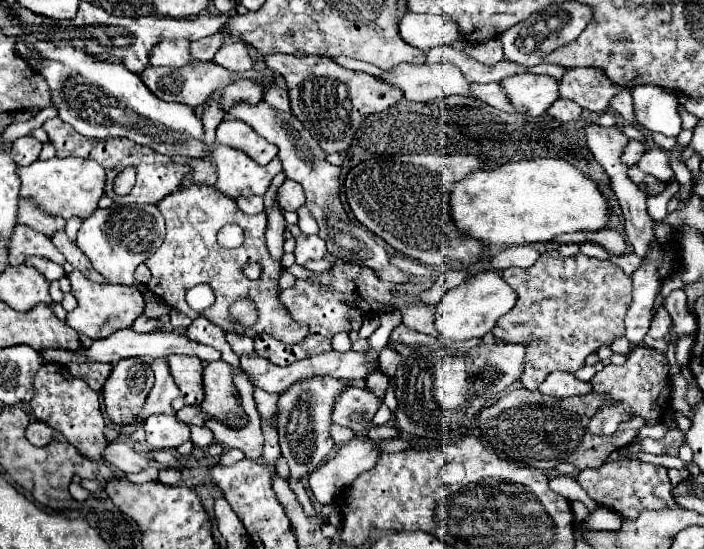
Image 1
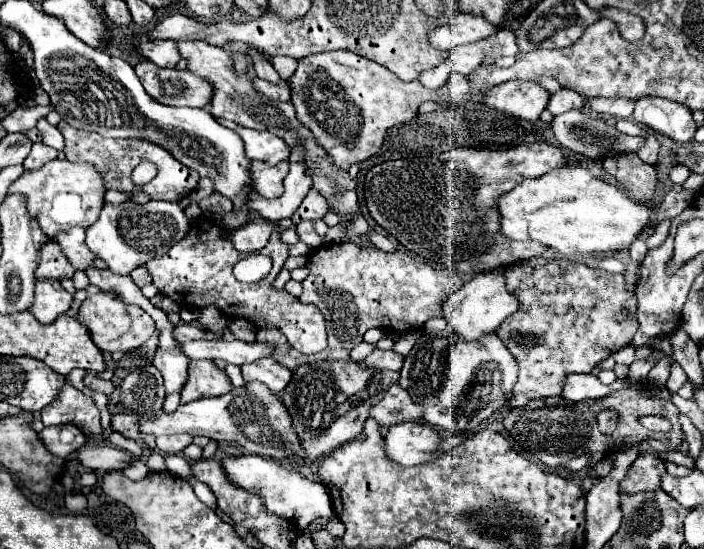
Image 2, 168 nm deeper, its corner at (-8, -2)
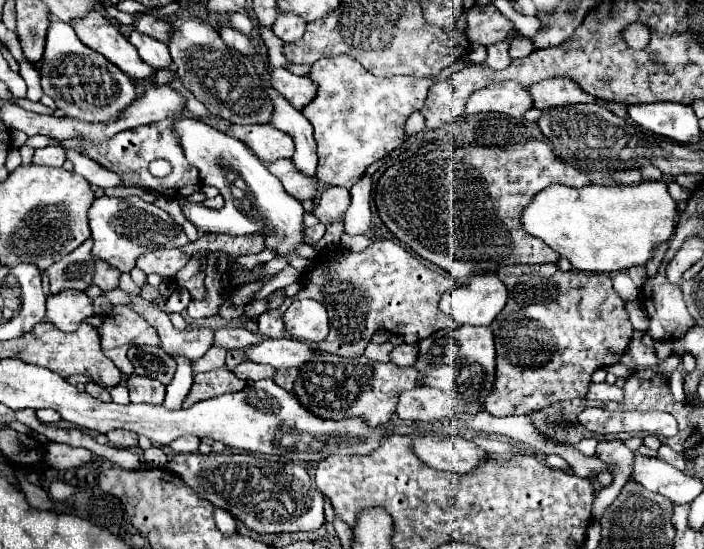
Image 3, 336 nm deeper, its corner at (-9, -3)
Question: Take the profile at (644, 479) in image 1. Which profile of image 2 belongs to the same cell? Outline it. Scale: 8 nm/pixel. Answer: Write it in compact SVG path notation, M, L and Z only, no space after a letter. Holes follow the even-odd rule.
M642 452L636 462L632 464L632 468L628 470L626 482L620 484L620 492L628 492L628 494L636 494L642 490L652 490L660 486L660 476L666 472L664 462L650 454L650 452Z

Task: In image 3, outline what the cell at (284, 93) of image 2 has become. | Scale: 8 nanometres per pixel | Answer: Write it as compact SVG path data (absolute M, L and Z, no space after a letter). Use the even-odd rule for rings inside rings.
M273 69L269 73L269 81L271 81L271 87L279 95L283 95L295 109L303 109L317 93L309 77L293 75L287 69Z

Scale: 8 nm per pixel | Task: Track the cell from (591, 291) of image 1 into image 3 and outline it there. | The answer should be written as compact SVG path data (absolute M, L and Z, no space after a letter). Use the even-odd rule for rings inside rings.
M531 263L501 267L497 275L509 291L509 303L491 325L497 347L497 379L493 393L485 399L485 409L495 417L527 415L563 399L585 397L593 371L619 363L627 351L633 337L633 325L625 301L613 289L611 275L589 275L573 269L561 271L555 265Z

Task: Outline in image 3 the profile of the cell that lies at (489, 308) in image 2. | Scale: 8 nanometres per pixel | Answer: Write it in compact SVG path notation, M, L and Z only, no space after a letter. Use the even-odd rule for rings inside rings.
M477 275L467 285L447 291L439 307L457 325L491 325L507 305L507 289L497 275Z

